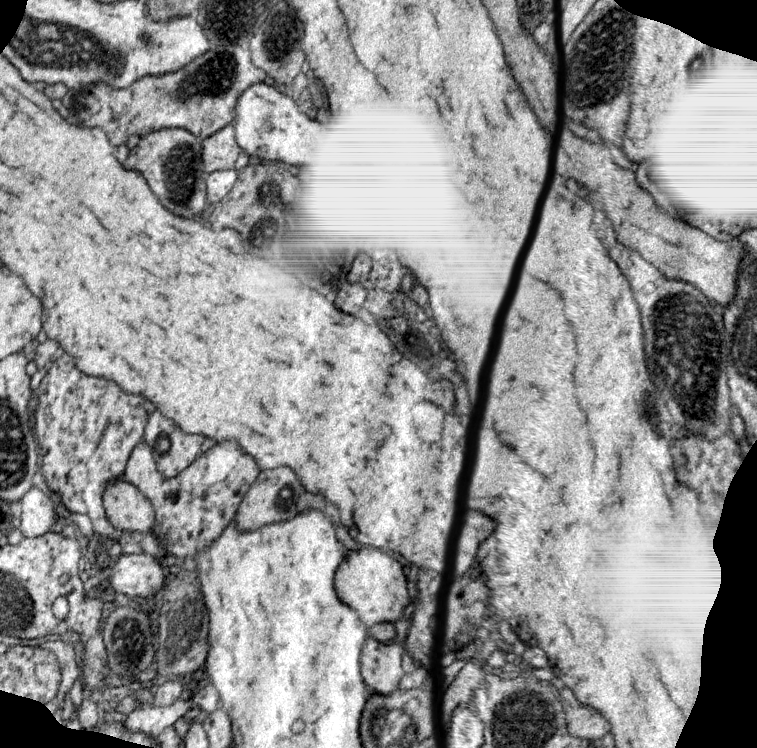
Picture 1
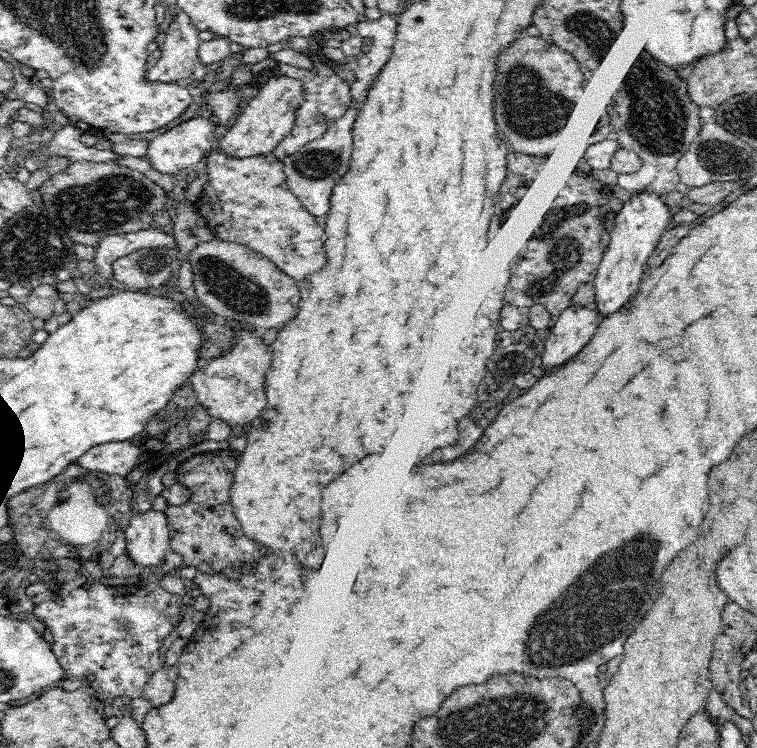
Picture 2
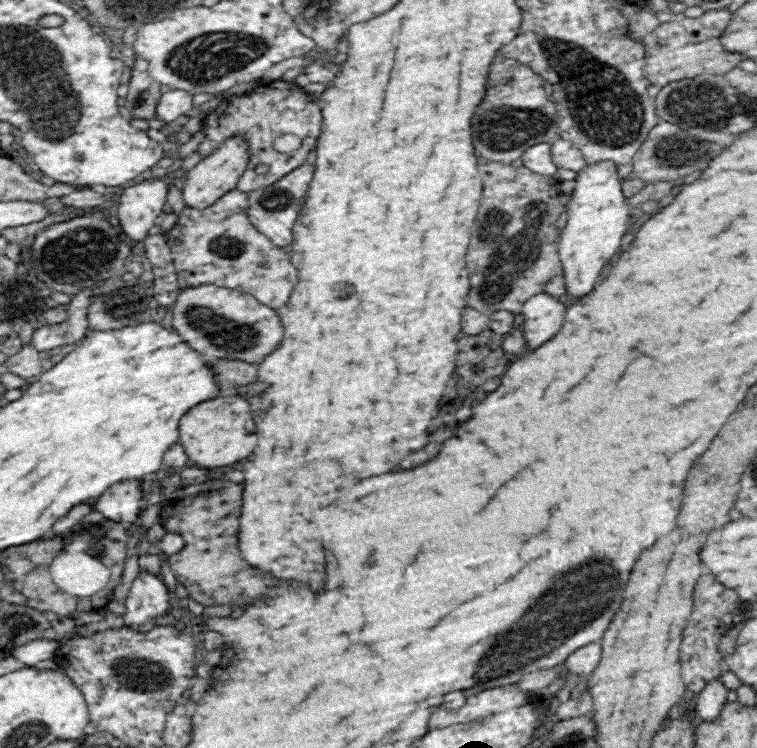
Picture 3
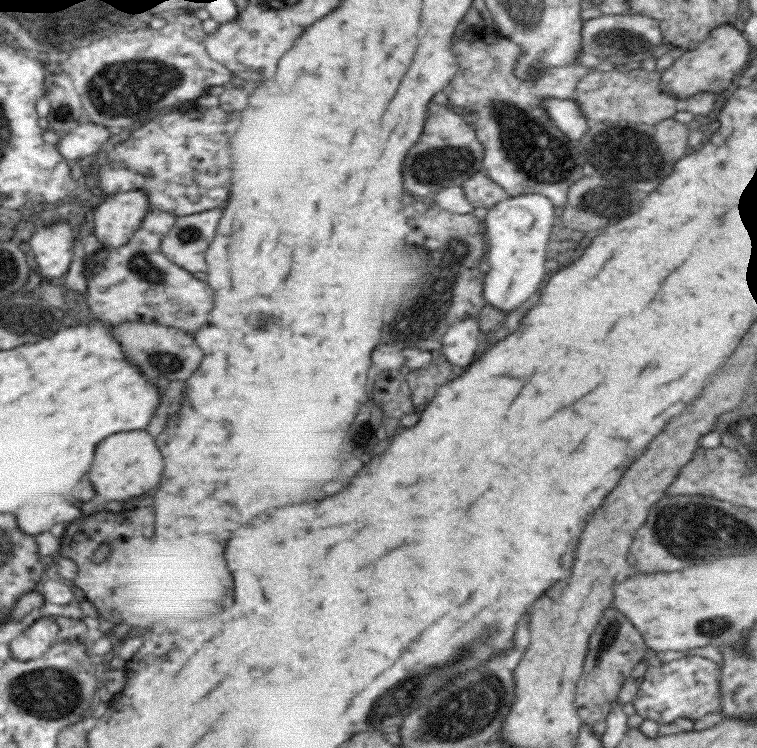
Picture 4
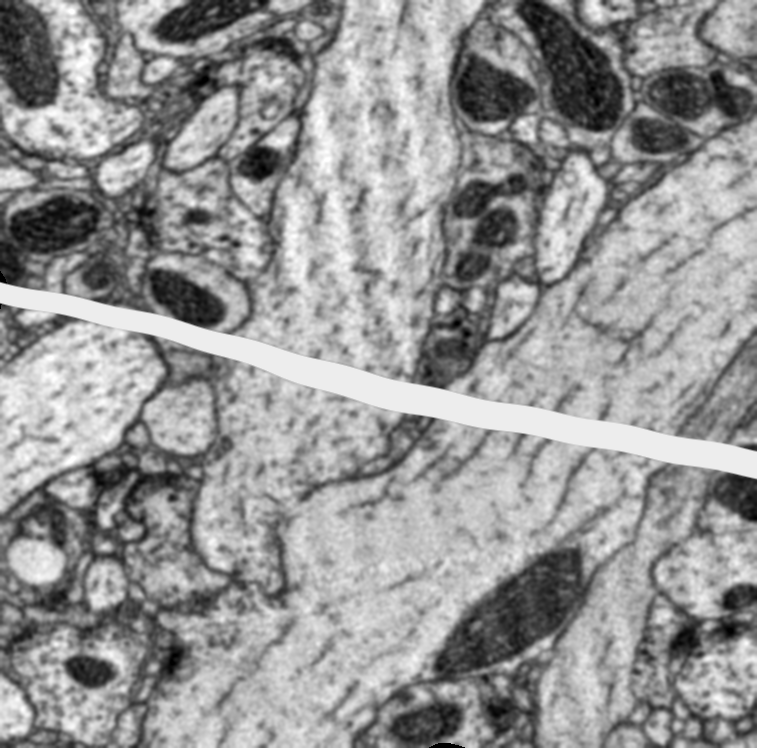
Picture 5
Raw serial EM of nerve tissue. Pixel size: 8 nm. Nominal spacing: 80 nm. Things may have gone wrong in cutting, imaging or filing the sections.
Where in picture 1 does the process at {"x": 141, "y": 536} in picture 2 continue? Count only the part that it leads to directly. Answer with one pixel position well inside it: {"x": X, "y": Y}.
{"x": 467, "y": 730}

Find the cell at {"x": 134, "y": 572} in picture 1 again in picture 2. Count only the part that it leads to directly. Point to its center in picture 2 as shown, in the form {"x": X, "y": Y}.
{"x": 178, "y": 150}

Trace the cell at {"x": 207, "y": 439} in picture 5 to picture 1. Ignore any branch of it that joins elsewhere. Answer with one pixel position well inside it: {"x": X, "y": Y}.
{"x": 370, "y": 580}

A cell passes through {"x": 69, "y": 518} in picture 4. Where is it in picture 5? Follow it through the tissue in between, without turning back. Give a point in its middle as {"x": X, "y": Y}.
{"x": 81, "y": 489}

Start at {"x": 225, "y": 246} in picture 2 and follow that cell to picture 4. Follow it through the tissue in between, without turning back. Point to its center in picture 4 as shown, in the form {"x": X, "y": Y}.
{"x": 165, "y": 352}

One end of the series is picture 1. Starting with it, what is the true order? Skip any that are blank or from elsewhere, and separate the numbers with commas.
1, 4, 3, 5, 2

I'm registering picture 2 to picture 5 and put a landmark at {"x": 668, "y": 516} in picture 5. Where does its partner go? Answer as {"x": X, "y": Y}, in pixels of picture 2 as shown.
{"x": 732, "y": 514}

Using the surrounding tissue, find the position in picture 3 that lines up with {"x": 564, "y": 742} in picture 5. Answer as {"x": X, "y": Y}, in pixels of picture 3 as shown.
{"x": 615, "y": 734}

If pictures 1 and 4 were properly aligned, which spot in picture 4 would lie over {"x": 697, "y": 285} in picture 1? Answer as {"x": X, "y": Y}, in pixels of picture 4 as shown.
{"x": 522, "y": 696}

